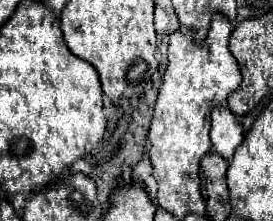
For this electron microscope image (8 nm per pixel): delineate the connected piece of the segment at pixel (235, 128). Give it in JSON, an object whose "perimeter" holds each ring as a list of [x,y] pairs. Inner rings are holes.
{"perimeter":[[[225,105],[211,111],[211,141],[213,151],[223,159],[231,159],[237,145],[243,141],[243,125]]]}

